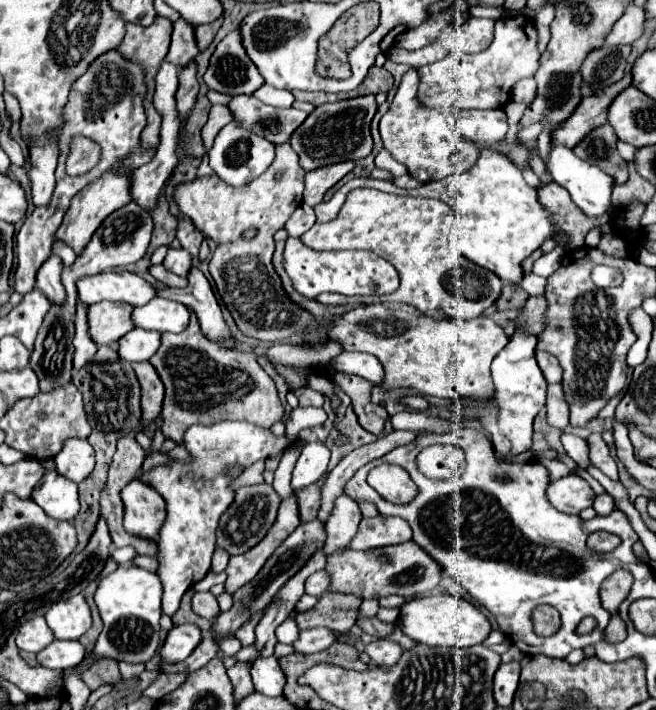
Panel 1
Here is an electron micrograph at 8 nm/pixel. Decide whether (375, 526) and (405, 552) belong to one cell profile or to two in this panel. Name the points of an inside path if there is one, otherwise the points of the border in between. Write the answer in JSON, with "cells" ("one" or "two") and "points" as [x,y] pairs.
{"cells":"two","points":[[350,546],[352,549],[355,550],[369,551],[370,549],[379,549],[382,547],[399,545],[400,543],[407,543],[408,541],[413,540]]}

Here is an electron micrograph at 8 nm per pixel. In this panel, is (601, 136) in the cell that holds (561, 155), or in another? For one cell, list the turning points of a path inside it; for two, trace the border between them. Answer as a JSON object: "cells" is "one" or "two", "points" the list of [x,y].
{"cells":"two","points":[[574,150],[574,153],[580,159],[588,161],[588,163],[608,173],[609,176],[613,176],[615,184]]}

